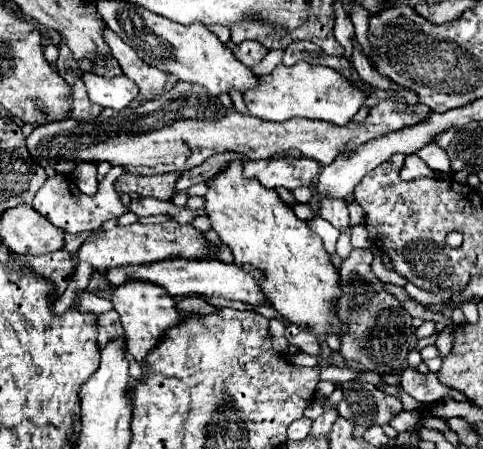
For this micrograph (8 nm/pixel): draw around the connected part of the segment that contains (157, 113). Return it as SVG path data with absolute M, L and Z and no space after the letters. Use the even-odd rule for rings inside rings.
M178 81L162 99L148 101L140 107L124 107L120 111L112 109L102 109L102 113L94 121L76 121L76 119L66 119L66 121L56 121L48 125L34 127L34 131L26 137L26 147L32 159L48 169L54 167L60 161L74 161L74 163L110 163L114 167L122 167L126 173L130 171L132 175L156 175L156 173L182 173L186 169L192 169L206 161L212 155L218 153L242 153L244 157L256 161L256 159L270 159L270 157L282 157L288 149L300 151L304 157L316 159L320 165L332 163L338 155L344 151L354 151L366 141L378 139L382 135L388 135L392 131L402 131L406 127L414 127L416 123L424 121L428 117L428 107L416 105L416 111L410 111L408 103L394 103L394 101L380 101L370 109L370 115L362 123L348 123L344 127L336 127L334 123L324 123L324 121L314 121L314 119L288 119L284 123L272 123L272 121L262 121L258 117L244 117L240 115L234 107L224 109L220 101L210 101L212 95L200 85L192 83L182 83Z

